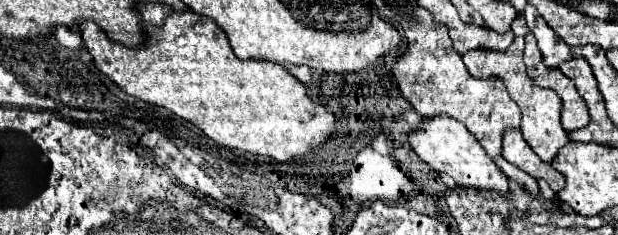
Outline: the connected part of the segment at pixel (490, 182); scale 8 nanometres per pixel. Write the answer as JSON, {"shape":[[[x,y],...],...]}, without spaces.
{"shape":[[[437,117],[425,119],[415,131],[411,131],[409,143],[413,151],[437,173],[449,175],[461,187],[473,187],[477,191],[497,191],[499,195],[509,193],[509,179],[507,175],[493,163],[493,159],[483,151],[479,141],[463,123],[451,117]]]}

